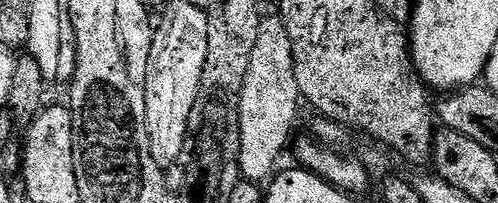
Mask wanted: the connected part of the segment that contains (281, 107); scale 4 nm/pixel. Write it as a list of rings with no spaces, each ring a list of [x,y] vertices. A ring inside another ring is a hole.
[[[266,17],[257,32],[239,100],[239,168],[244,181],[264,183],[278,169],[277,161],[289,137],[290,142],[294,137],[297,102],[301,101],[301,89],[293,71],[293,42],[280,17]]]

